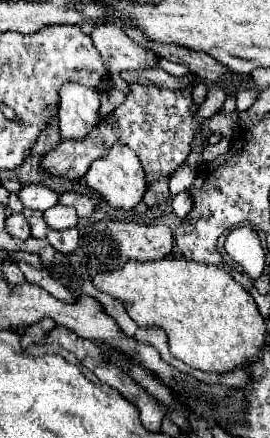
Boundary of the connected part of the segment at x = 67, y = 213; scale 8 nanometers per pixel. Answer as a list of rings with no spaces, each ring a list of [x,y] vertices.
[[[57,204],[57,206],[49,208],[47,212],[43,212],[43,216],[45,216],[45,222],[53,230],[65,230],[65,228],[77,226],[77,212],[71,206]]]

